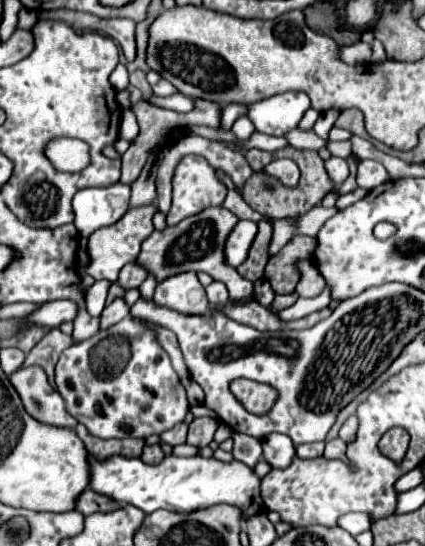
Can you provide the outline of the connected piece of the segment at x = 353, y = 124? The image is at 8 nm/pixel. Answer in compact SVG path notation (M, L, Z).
M344 110L344 112L338 116L336 126L338 126L338 128L344 128L344 130L348 130L348 132L354 132L356 136L360 136L360 138L364 138L364 140L372 142L374 138L372 138L372 136L368 136L368 132L366 132L366 128L364 128L362 118L364 118L364 116L362 116L362 112L360 112L360 110Z

